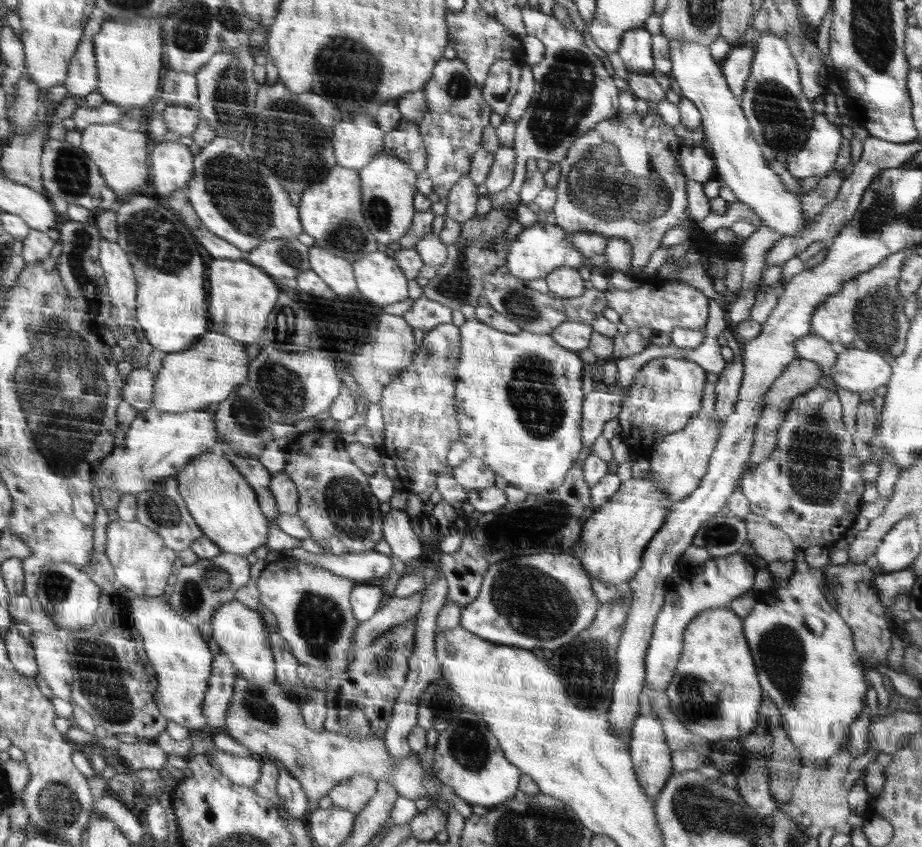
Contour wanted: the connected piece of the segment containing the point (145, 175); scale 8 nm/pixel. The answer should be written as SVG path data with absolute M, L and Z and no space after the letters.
M119 123L91 124L81 131L81 138L81 150L99 168L108 188L120 198L130 198L139 194L143 188L151 184L149 155L153 146L144 129L128 131Z

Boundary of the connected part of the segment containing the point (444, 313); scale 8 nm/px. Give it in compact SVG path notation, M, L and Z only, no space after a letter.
M422 294L403 317L413 329L429 331L439 324L452 323L452 311L451 308Z

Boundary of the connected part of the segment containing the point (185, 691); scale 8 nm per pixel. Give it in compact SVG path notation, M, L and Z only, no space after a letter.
M136 596L128 601L133 626L142 636L145 653L156 673L157 689L153 694L158 710L168 719L191 731L204 730L207 718L203 702L210 685L212 653L200 630L182 620L165 597Z

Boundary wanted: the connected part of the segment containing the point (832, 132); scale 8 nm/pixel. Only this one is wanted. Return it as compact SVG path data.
M815 113L806 146L784 160L787 172L795 178L824 177L833 167L842 145L840 128L823 114Z

